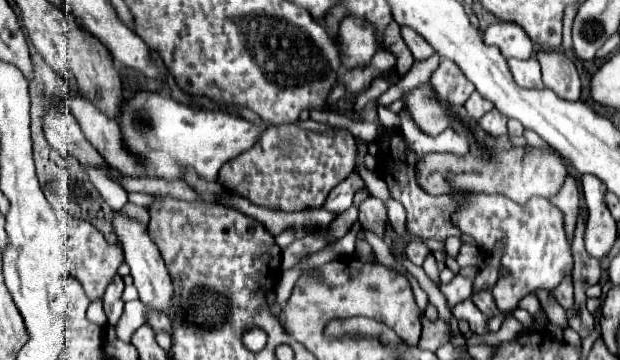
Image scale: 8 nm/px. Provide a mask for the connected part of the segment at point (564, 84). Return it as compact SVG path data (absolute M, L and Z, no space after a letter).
M537 52L537 60L541 64L545 88L553 90L563 100L579 100L581 80L573 60L563 52Z

